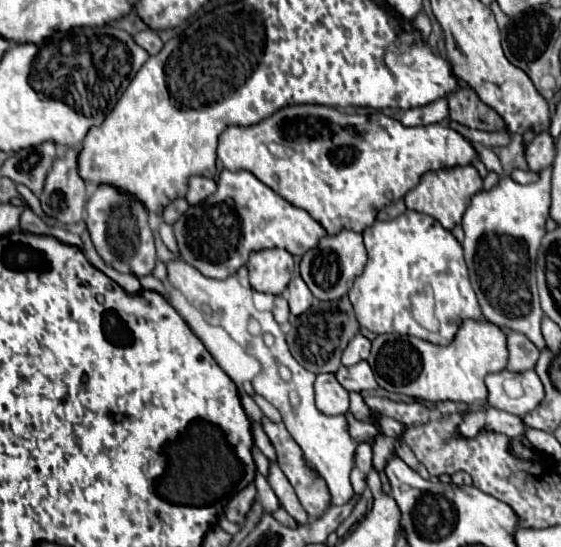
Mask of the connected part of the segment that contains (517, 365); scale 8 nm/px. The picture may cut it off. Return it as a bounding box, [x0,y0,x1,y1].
[507,332,539,372]

